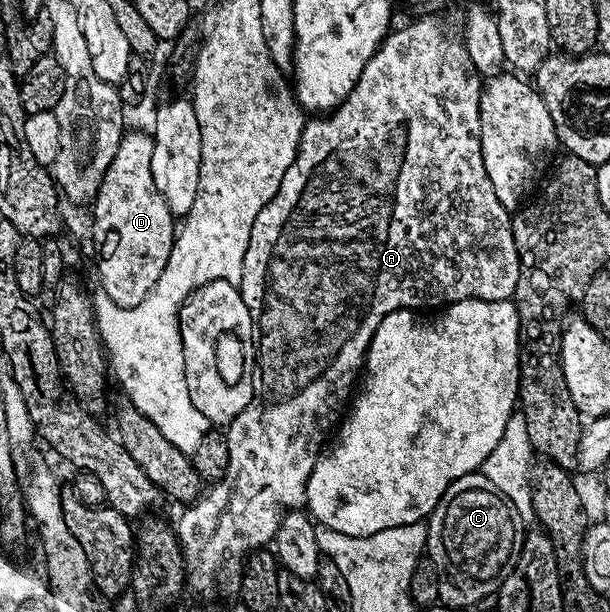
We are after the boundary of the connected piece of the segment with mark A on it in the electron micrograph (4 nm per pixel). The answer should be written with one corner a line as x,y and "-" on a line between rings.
438,18
416,19
419,19
416,23
411,23
408,27
396,26
388,34
373,53
373,57
369,57
365,69
361,69
357,85
353,85
351,92
338,107
330,113
308,118
304,122
299,152
293,165
289,165
287,172
281,175
281,185
277,193
269,201
269,205
265,205
265,209
257,213
257,221
253,221
253,233
245,249
243,272
237,280
237,286
245,305
249,305
249,313
257,332
257,394
241,414
226,424
229,465
225,473
218,481
212,482
194,503
182,508
183,516
177,522
179,547
183,551
185,583
199,595
213,594
218,583
223,583
225,590
234,592
243,580
243,565
247,556
252,551
266,548
274,540
279,523
288,509
299,509
306,504
307,482
324,450
323,438
332,434
349,403
349,395
347,399
343,391
356,386
377,325
381,325
381,321
385,321
389,313
408,309
439,309
446,304
466,299
501,301
511,299
515,294
519,276
519,254
511,232
513,219
505,205
497,201
497,193
493,193
493,185
489,185
489,173
485,173
485,161
481,157
479,102
484,80
475,70
462,38
455,36
454,39
451,35
443,35
442,25
435,20

